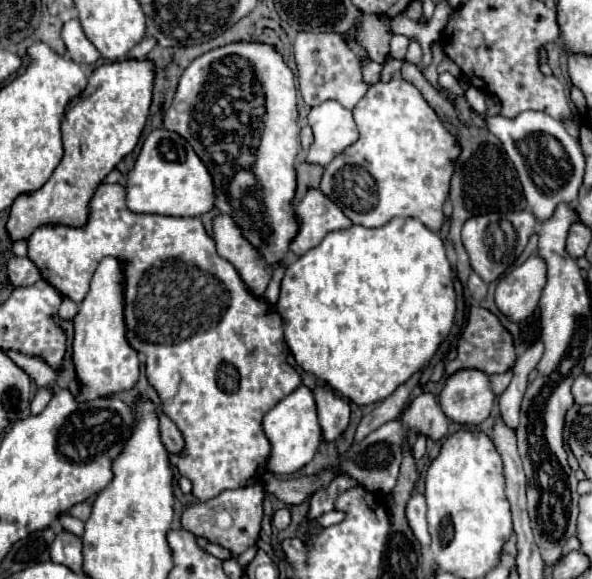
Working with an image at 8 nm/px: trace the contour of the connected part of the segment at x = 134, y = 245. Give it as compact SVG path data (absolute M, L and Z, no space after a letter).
M102 183L96 191L96 195L92 197L90 203L90 219L86 223L86 227L82 229L72 229L66 225L56 225L56 227L40 227L32 233L32 237L28 239L28 259L40 269L42 277L62 295L72 299L74 303L82 303L82 299L88 293L88 285L90 285L90 273L96 271L98 263L104 257L114 257L122 263L122 271L124 271L124 283L126 283L126 291L124 291L124 323L126 323L126 339L130 343L132 349L136 349L138 353L142 353L146 357L146 377L148 383L158 391L160 403L162 403L162 411L176 423L176 427L180 429L182 437L184 437L184 449L182 455L176 459L176 469L180 475L188 477L192 481L192 495L198 501L210 501L216 495L220 495L226 489L238 489L238 487L246 487L252 485L254 481L260 483L262 475L266 471L266 461L270 455L270 443L262 431L262 417L266 411L270 411L278 401L282 401L286 395L290 395L294 389L300 387L300 375L298 371L286 363L286 355L288 355L288 347L282 335L282 323L280 323L280 315L276 311L270 311L264 303L264 299L254 299L254 295L250 295L238 275L238 271L232 267L232 263L228 263L224 257L220 257L216 253L214 247L214 239L206 233L204 223L200 217L168 217L168 215L144 215L144 213L134 213L126 207L126 187L120 183Z

